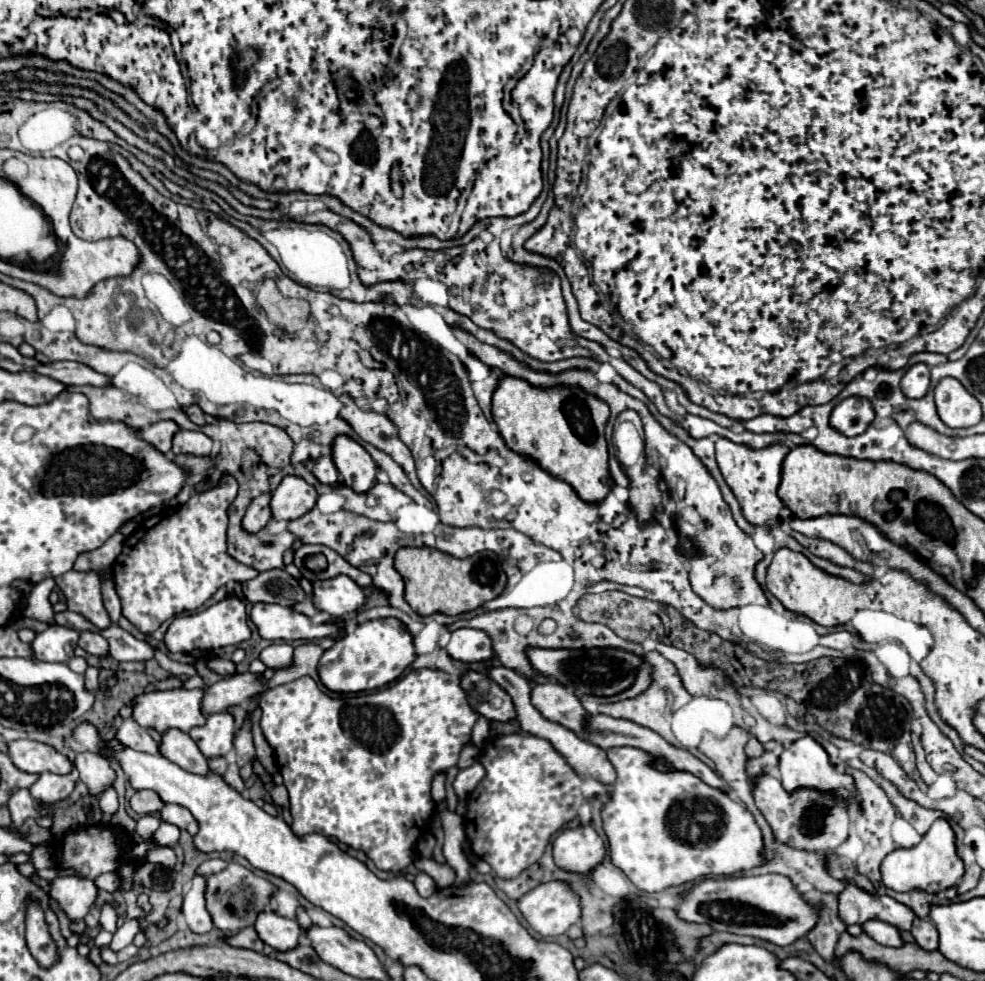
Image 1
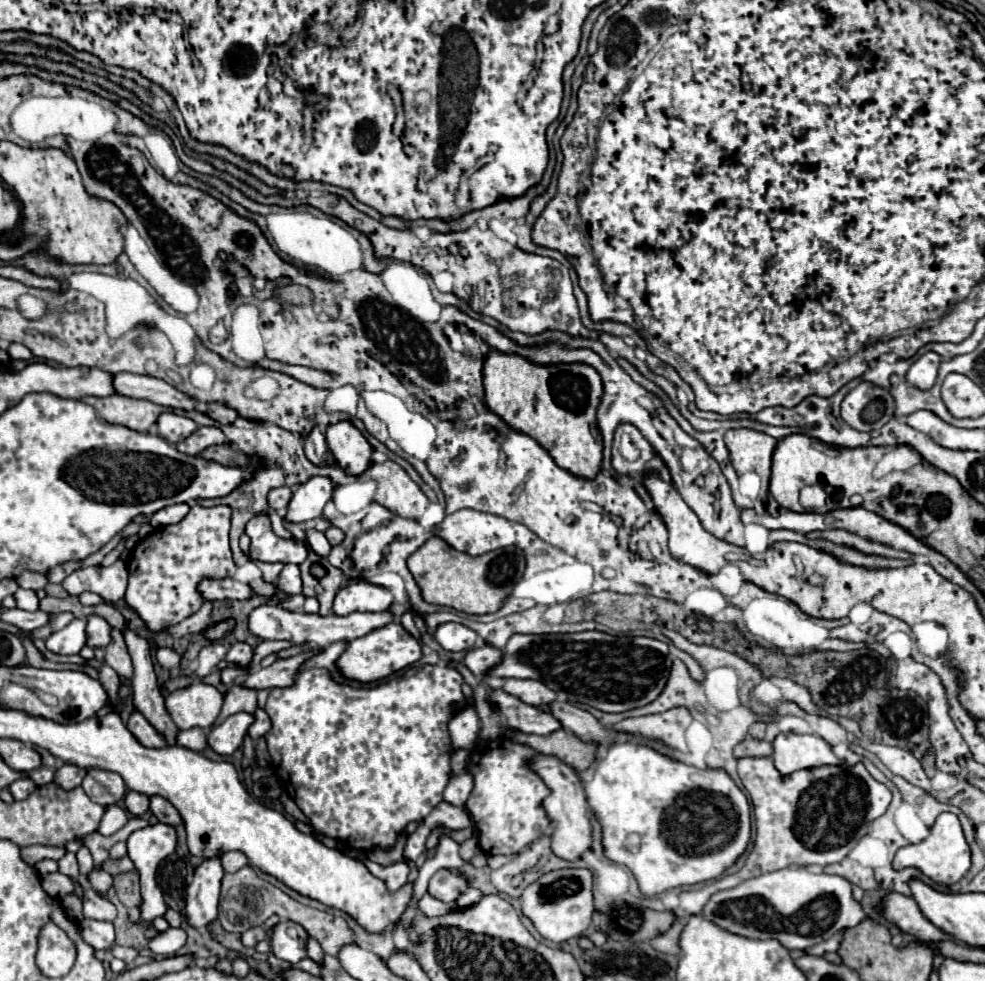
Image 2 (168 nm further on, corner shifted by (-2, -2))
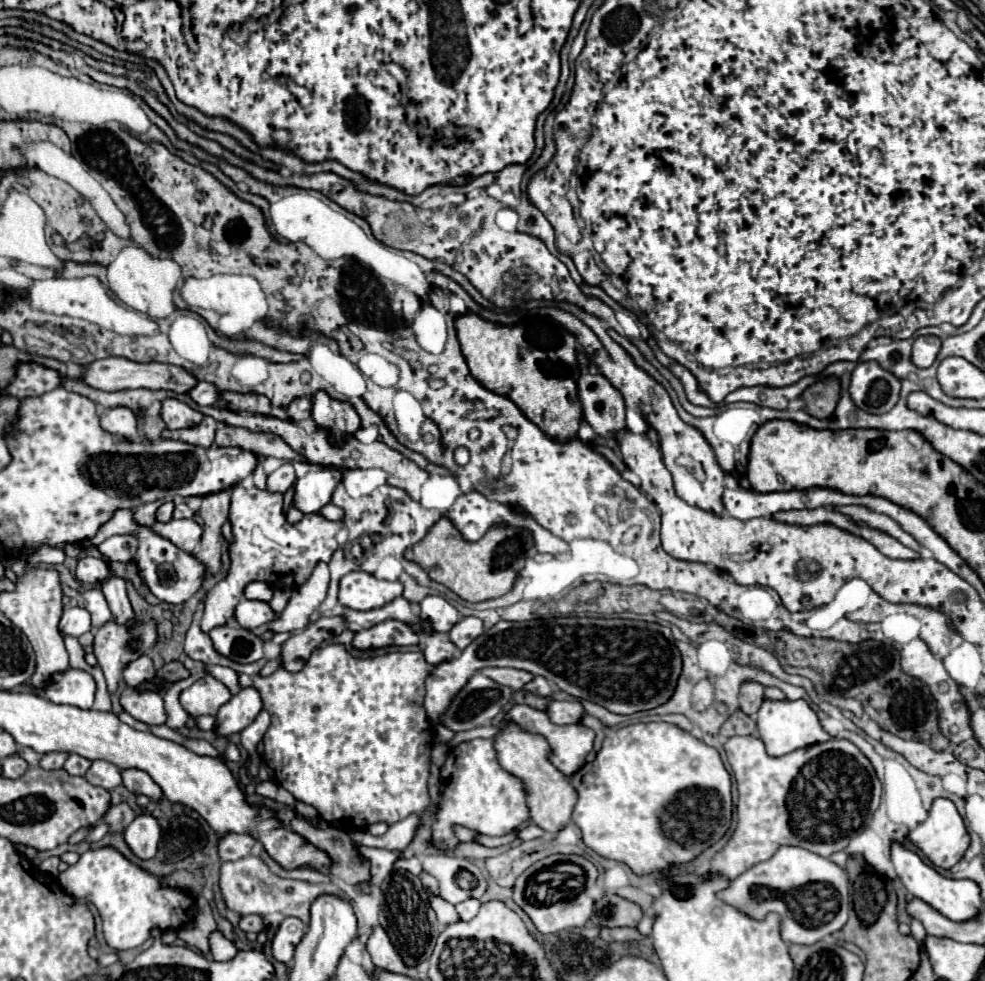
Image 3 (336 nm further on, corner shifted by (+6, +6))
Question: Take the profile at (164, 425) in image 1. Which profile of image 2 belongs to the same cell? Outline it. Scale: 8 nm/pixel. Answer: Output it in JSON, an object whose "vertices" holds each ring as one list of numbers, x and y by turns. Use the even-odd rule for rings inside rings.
{"vertices":[[163,412,157,420,157,426,159,426,159,434,171,444,185,440,187,436,191,436,197,430,197,424,191,418,179,416,173,412]]}

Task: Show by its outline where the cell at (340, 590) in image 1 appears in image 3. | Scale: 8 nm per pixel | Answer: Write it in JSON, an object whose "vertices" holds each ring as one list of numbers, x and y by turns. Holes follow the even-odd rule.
{"vertices":[[349,572,339,584,339,604,353,610,373,610,401,596,401,592,399,580,387,582,367,572]]}

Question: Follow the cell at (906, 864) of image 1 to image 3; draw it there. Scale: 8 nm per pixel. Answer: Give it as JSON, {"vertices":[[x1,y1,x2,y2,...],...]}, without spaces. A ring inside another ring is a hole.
{"vertices":[[937,798,929,810,927,820,921,822,915,830,911,830,907,834,907,838,931,860,933,866,943,868,943,870,949,870,951,866,955,866,963,858,963,854,969,846,969,834,965,830,963,818,959,816,955,804,947,798]]}

